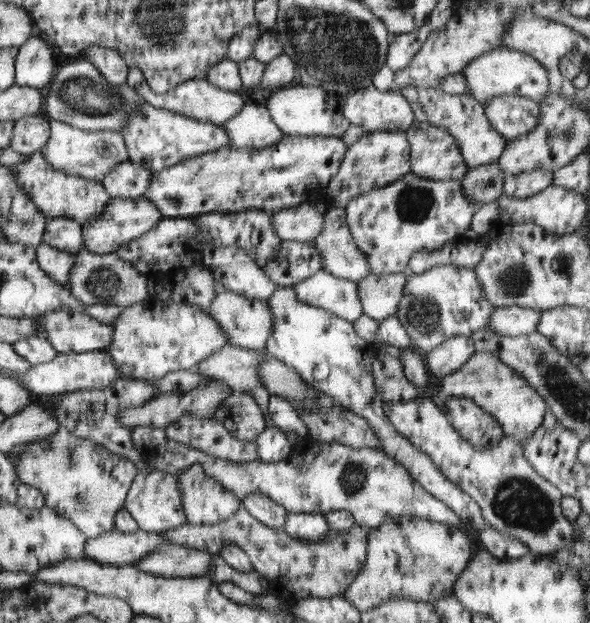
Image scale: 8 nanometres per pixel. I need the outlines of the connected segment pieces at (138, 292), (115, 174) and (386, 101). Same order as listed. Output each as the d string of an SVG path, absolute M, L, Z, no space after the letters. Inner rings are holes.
M84 250L75 254L76 264L70 270L70 292L81 303L102 304L126 308L149 300L149 275L142 273L133 263L120 258L117 253L94 254Z
M130 160L116 166L106 177L102 186L114 198L143 198L153 181L154 172Z
M375 87L351 93L342 103L343 113L363 132L402 131L416 121L408 100L397 90L378 91Z

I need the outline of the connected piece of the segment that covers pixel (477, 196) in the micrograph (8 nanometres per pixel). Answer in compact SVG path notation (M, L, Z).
M497 163L469 167L468 173L461 181L462 188L470 200L476 200L476 203L481 206L497 200L503 192L505 176Z

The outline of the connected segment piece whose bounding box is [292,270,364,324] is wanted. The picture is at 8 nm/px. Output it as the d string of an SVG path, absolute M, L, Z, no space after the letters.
M318 271L312 276L292 286L296 298L307 306L326 310L330 315L344 318L354 324L364 311L358 298L358 284L346 278L336 278L326 271Z

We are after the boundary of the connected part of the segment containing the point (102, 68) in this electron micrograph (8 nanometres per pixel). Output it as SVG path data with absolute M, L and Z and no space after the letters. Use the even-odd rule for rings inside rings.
M94 46L83 50L83 55L78 56L78 59L92 63L110 85L119 88L126 83L130 67L118 51L104 46Z

